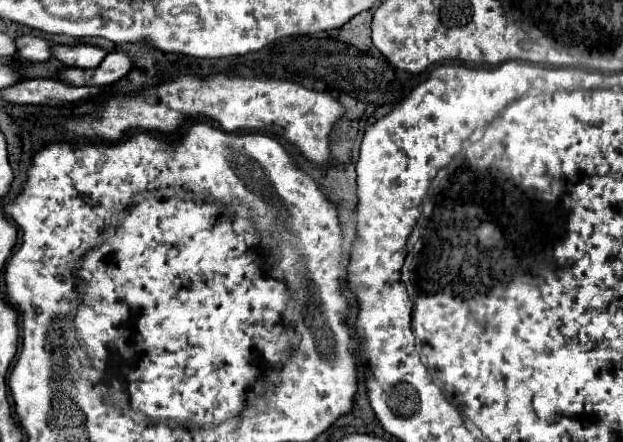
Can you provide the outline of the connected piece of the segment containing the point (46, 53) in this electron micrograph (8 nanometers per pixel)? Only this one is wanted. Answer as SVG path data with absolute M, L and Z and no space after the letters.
M39 36L17 38L17 48L19 48L19 54L31 62L45 62L45 60L53 58L51 44Z

